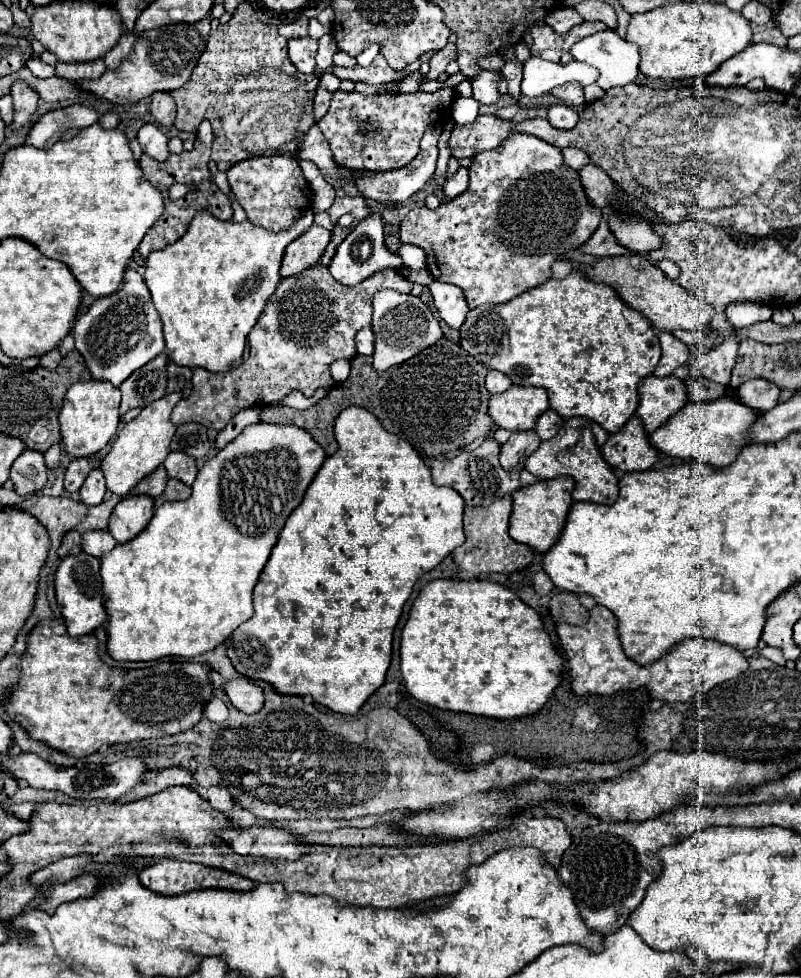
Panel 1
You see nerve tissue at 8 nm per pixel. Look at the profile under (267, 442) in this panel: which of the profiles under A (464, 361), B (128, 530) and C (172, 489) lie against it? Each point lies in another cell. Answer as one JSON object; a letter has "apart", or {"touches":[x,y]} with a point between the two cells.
{"A":{"touches":[301,428]},"B":{"touches":[141,531]},"C":{"touches":[181,499]}}

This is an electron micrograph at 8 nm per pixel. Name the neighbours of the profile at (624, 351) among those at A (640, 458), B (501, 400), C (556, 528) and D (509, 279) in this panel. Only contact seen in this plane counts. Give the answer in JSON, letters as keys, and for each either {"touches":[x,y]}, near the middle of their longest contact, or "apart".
{"A":{"touches":[622,426]},"B":{"touches":[536,386]},"C":"apart","D":{"touches":[512,298]}}

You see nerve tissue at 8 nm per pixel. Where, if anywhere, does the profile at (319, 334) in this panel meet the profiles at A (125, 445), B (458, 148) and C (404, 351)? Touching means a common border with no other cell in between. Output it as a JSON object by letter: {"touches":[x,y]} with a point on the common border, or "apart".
{"A":{"touches":[170,414]},"B":"apart","C":{"touches":[377,292]}}

